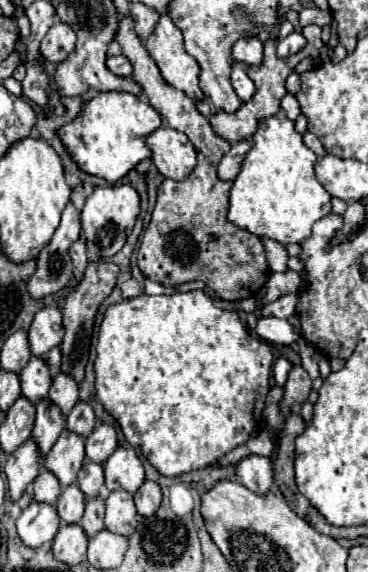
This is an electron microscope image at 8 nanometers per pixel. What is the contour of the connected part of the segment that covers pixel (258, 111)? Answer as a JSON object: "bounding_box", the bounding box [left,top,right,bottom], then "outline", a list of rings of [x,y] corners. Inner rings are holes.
{"bounding_box":[210,39,308,143],"outline":[[[268,39],[264,43],[264,57],[260,61],[260,65],[250,65],[248,67],[248,77],[254,81],[256,85],[256,93],[252,95],[250,101],[242,103],[238,111],[234,113],[226,113],[226,111],[216,111],[214,115],[210,115],[210,125],[214,129],[214,133],[222,139],[226,139],[228,143],[236,143],[236,141],[242,141],[242,139],[250,139],[252,133],[256,131],[256,125],[260,119],[264,117],[272,117],[280,111],[280,99],[286,95],[286,89],[284,89],[284,81],[286,77],[295,70],[295,67],[304,59],[308,57],[308,53],[301,52],[287,57],[286,59],[280,59],[276,55],[276,41],[274,39]]]}

